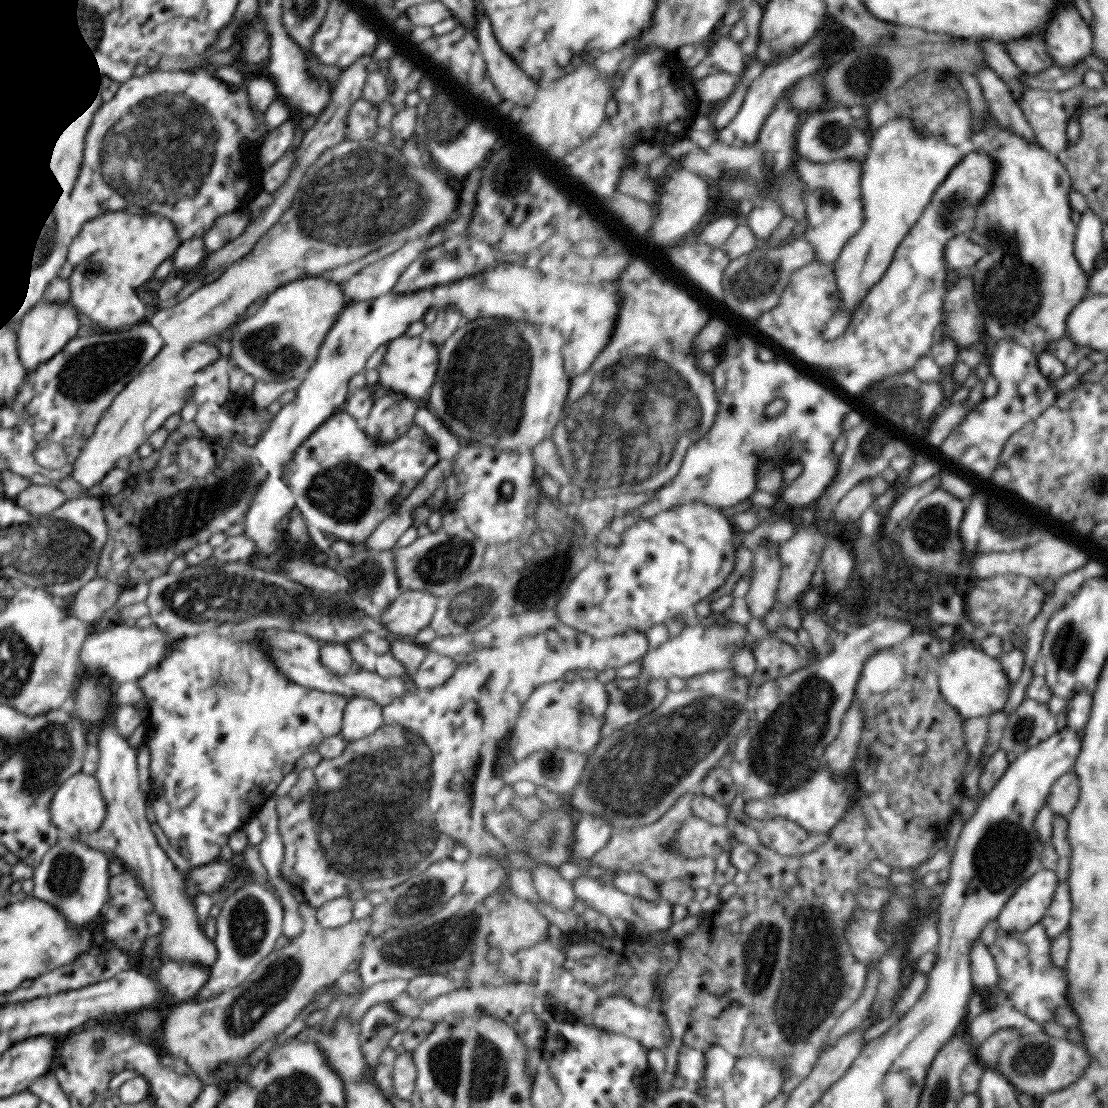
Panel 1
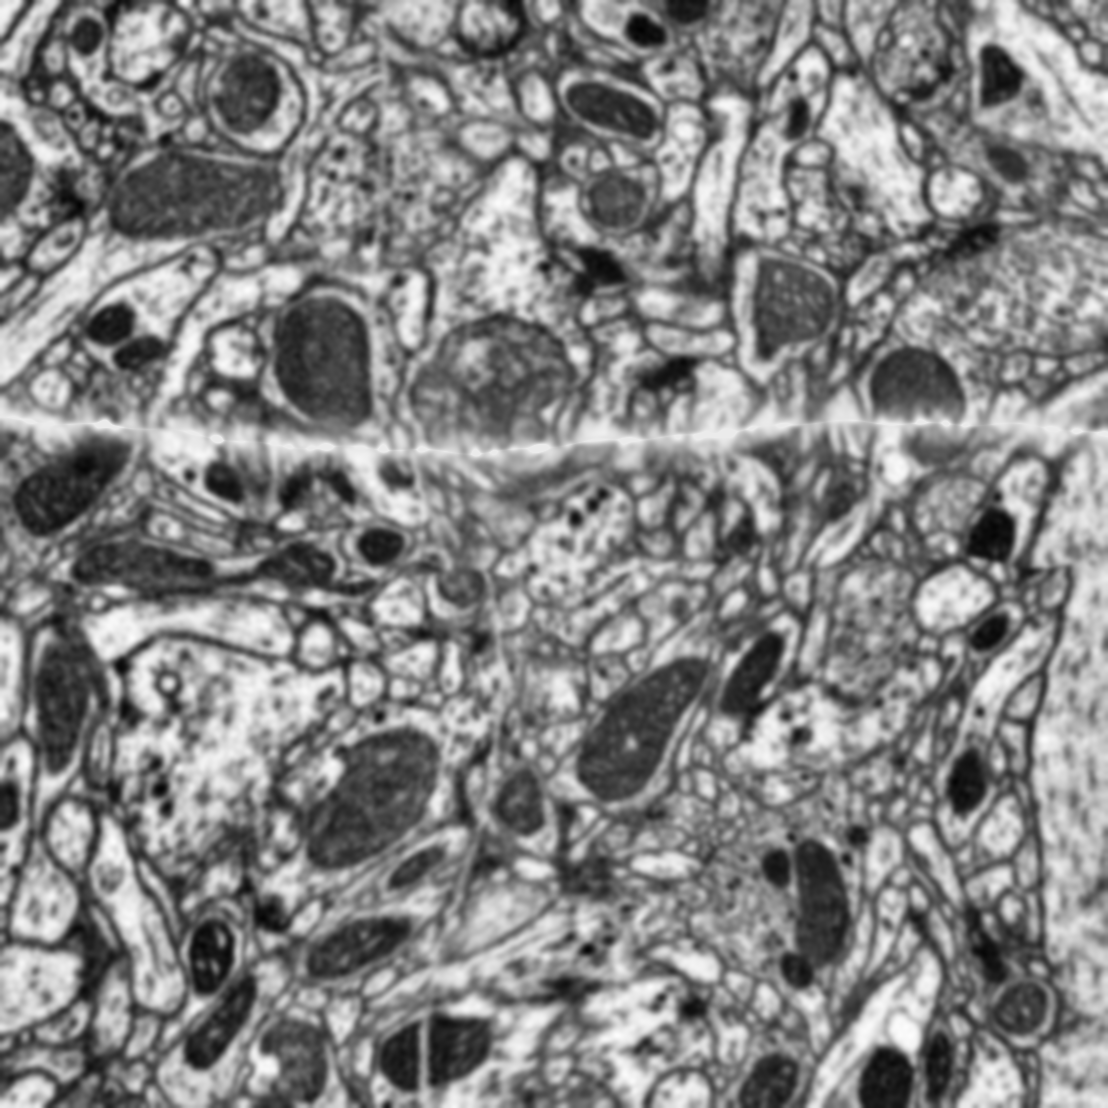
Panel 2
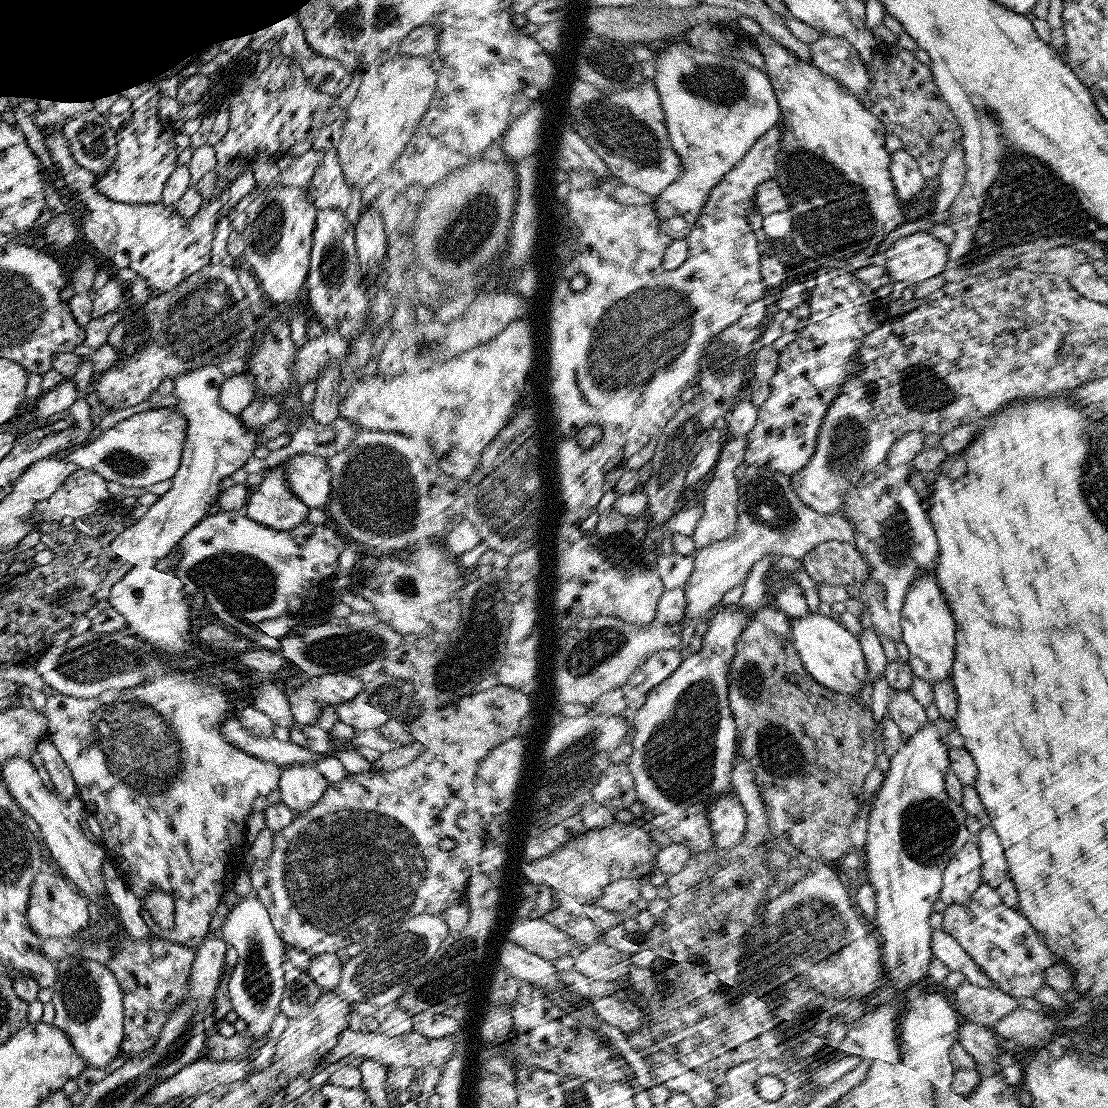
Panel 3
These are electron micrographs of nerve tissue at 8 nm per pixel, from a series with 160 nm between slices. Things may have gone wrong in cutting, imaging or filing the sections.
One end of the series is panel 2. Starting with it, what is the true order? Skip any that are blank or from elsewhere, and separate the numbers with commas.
2, 1, 3

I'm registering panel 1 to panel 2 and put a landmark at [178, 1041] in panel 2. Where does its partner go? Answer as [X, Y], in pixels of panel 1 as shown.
[207, 1006]

